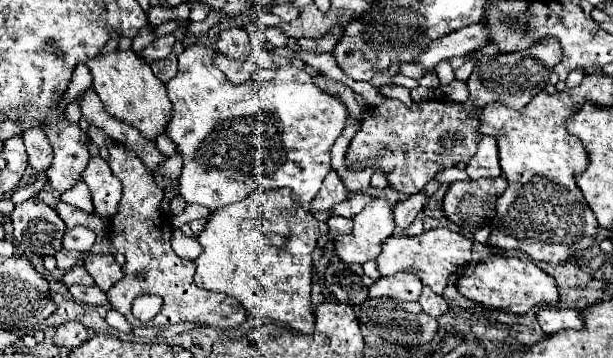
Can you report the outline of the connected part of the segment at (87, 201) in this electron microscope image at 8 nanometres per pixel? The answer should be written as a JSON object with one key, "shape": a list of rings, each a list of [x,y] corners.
{"shape":[[[79,183],[79,187],[73,187],[71,191],[64,192],[61,195],[61,201],[73,205],[73,207],[85,211],[85,213],[95,215],[95,209],[93,209],[93,203],[91,203],[91,193],[89,193],[85,183]]]}

